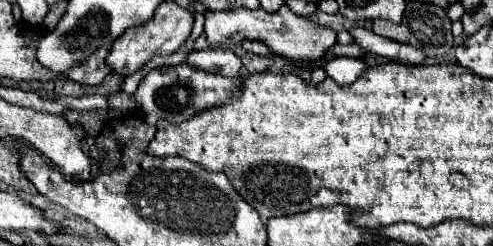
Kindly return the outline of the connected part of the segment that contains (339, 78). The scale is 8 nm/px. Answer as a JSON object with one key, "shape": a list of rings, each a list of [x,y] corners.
{"shape":[[[340,56],[340,58],[332,58],[330,62],[326,62],[324,70],[338,84],[350,84],[360,74],[364,74],[368,70],[368,64],[362,58],[346,58],[346,56]]]}

